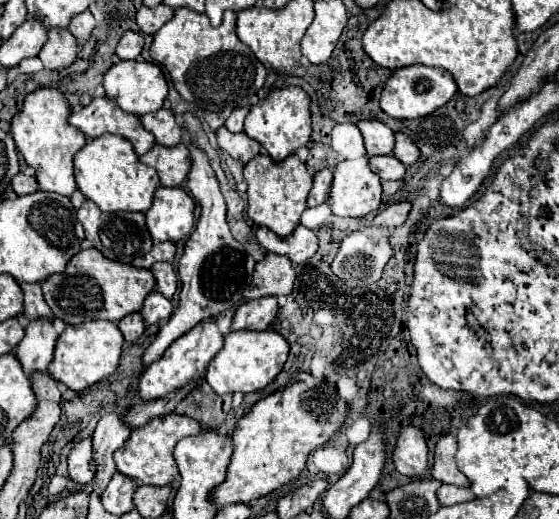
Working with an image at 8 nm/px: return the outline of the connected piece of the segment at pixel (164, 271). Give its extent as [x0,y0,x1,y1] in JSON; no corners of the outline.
[150,263,178,299]

